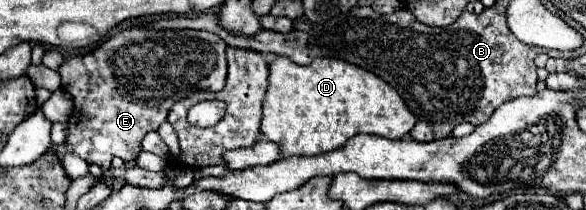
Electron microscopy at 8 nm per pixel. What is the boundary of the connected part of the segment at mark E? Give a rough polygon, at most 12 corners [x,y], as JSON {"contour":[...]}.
{"contour":[[131,27],[59,67],[63,149],[137,159],[173,103],[221,91],[225,41]]}

